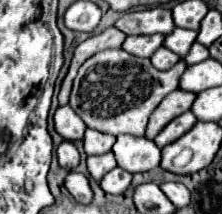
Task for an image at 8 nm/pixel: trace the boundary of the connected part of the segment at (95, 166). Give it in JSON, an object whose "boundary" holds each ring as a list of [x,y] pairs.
{"boundary":[[[104,153],[104,155],[96,155],[96,157],[88,157],[86,163],[88,163],[90,177],[100,181],[112,167],[116,167],[116,157],[114,157],[114,153]]]}

